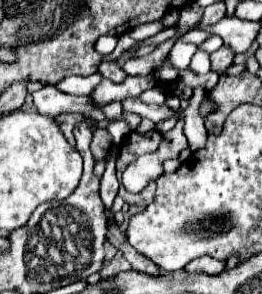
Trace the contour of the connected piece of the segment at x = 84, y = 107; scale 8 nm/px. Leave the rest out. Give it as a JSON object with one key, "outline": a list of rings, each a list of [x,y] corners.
{"outline":[[[46,86],[38,92],[32,94],[34,96],[34,108],[40,114],[48,114],[48,116],[58,116],[62,112],[73,112],[80,114],[90,114],[96,122],[104,119],[104,114],[100,108],[92,106],[92,102],[88,100],[88,96],[82,98],[72,98],[70,94],[60,92],[54,86]]]}

